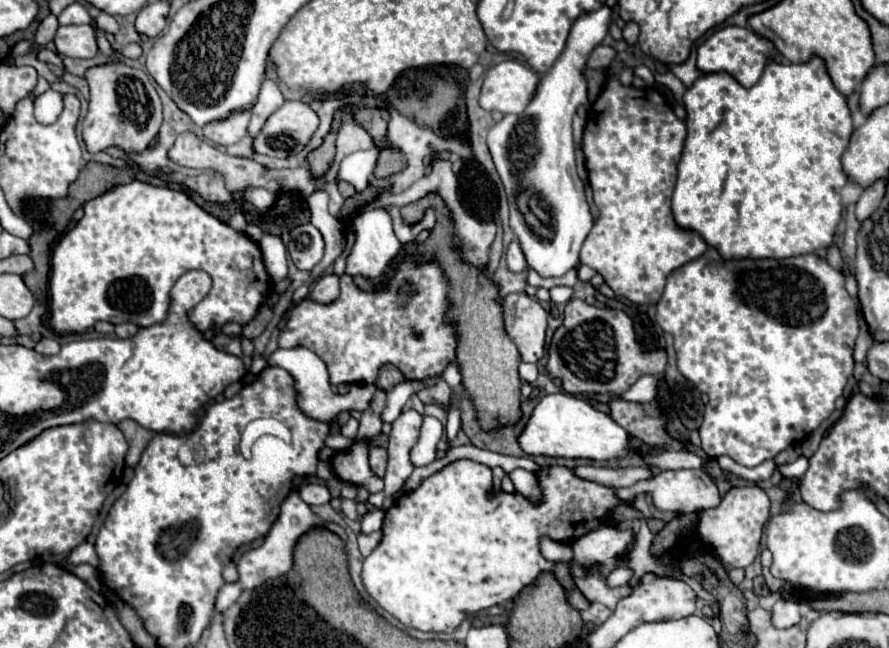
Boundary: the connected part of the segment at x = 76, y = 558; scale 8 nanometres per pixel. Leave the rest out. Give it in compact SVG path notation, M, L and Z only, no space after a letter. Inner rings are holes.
M88 542L80 544L78 548L74 548L72 554L66 558L66 562L70 562L70 564L82 564L82 562L86 562L86 564L90 564L90 566L94 566L94 568L100 568L100 560L98 560L98 556L96 556L96 550L94 550L94 546L88 544Z

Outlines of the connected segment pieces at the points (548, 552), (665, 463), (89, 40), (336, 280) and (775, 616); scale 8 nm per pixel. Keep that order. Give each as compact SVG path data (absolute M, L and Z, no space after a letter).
M550 538L540 539L540 551L542 555L553 562L568 562L573 560L573 551L571 546L554 542Z
M666 450L658 456L644 456L648 466L658 466L662 470L686 470L686 468L700 468L702 458L694 452L682 452L682 450Z
M90 24L84 26L58 26L54 36L56 50L72 58L92 58L98 50L96 34Z
M330 272L330 274L324 274L322 278L316 280L316 284L314 284L312 292L310 292L310 298L314 302L328 304L328 302L334 302L338 294L340 294L340 276Z
M778 600L772 608L772 624L776 628L790 628L800 622L800 604L792 600Z

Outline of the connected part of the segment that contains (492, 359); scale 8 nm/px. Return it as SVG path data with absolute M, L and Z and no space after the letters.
M428 194L418 202L406 204L400 212L408 224L414 224L422 218L426 208L434 208L438 220L432 238L420 246L420 252L424 252L424 262L438 260L452 282L450 318L458 322L456 362L462 366L464 388L478 408L478 418L484 430L490 430L496 424L516 424L520 420L520 352L516 344L512 344L508 332L504 332L504 310L498 286L486 276L484 268L476 268L460 256L460 248L454 246L456 228L452 228L452 212L444 208L444 200L440 200L440 196Z

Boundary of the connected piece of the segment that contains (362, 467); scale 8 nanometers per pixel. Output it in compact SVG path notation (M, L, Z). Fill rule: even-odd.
M364 440L354 442L348 450L338 452L332 458L332 466L334 474L344 482L364 486L370 492L380 492L384 488L384 482L380 478L374 478L368 466L368 446Z

